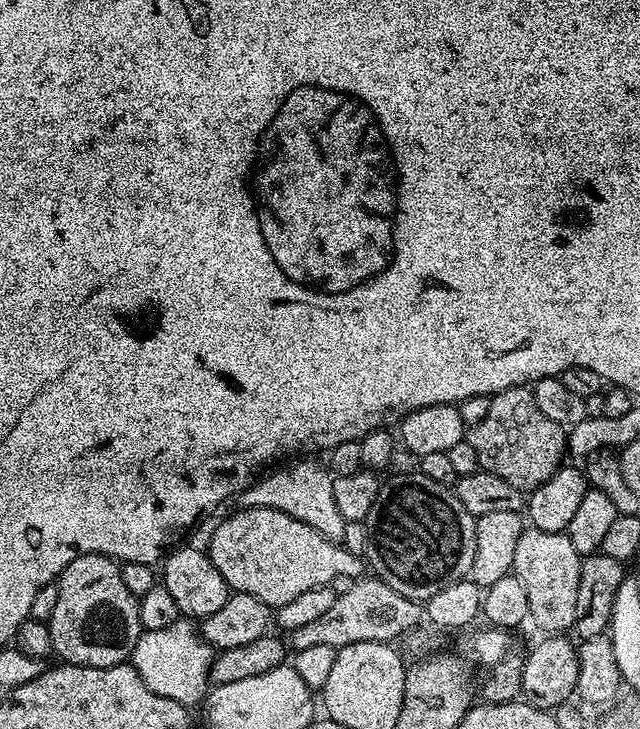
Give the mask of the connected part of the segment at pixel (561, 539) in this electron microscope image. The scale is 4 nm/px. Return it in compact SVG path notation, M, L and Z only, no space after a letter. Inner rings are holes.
M528 526L522 538L518 538L512 572L526 589L528 620L536 623L541 633L564 634L575 629L581 559L578 550L574 550L574 542L570 542L563 532L547 532Z

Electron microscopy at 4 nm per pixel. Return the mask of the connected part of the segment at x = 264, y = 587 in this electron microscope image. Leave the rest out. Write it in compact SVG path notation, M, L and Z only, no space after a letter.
M273 508L236 510L213 530L206 551L232 592L254 594L273 610L298 598L298 594L306 594L306 590L331 585L338 574L361 575L361 557L347 552L343 543L327 540L306 522Z

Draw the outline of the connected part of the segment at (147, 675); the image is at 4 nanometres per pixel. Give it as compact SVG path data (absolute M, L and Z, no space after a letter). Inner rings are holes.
M181 618L174 626L166 626L166 630L141 631L130 663L138 670L142 682L154 690L154 694L162 694L162 698L193 706L196 703L199 705L210 691L208 675L213 655L212 645L198 635L197 629L187 619Z

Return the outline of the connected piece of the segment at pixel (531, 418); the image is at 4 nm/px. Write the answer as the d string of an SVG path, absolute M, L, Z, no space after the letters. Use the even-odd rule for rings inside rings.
M528 386L511 388L492 397L486 418L471 425L467 429L466 438L470 446L474 446L474 454L478 454L478 462L483 471L498 474L498 478L506 478L510 486L518 486L522 490L537 488L542 482L549 480L562 467L563 460L560 459L566 456L565 429L558 422L550 422L550 418L546 418L546 414L538 410L538 402L534 402L534 394Z

